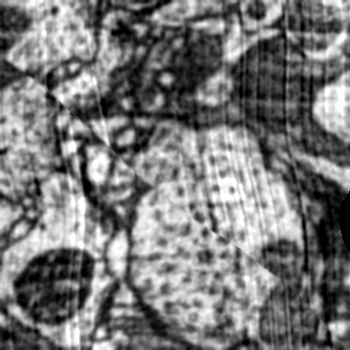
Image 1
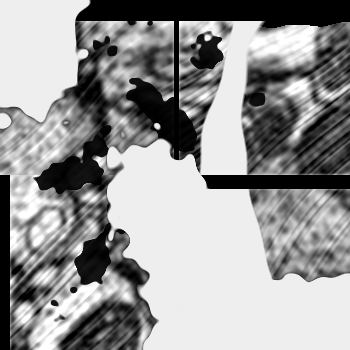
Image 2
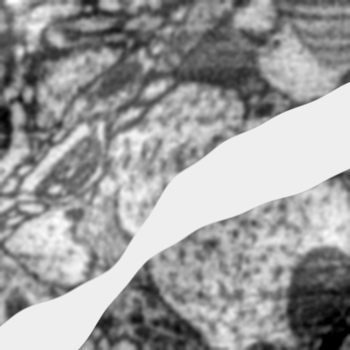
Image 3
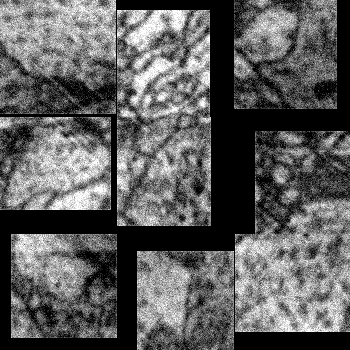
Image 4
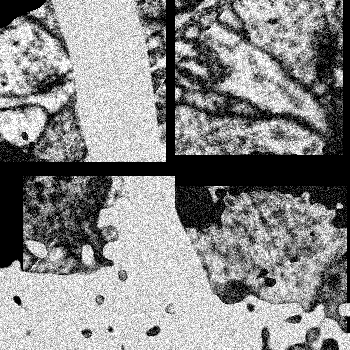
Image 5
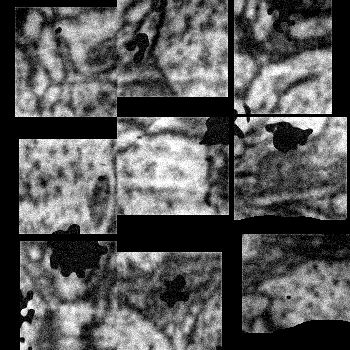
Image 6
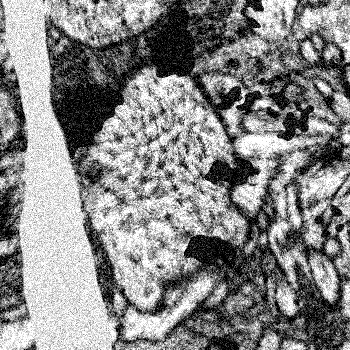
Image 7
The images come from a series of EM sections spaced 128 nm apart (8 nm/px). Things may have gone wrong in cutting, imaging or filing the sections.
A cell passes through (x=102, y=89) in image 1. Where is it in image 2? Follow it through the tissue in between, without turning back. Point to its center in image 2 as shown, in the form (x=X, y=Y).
(x=131, y=135)

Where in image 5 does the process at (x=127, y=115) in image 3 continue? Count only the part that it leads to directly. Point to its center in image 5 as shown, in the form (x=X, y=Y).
(x=211, y=104)

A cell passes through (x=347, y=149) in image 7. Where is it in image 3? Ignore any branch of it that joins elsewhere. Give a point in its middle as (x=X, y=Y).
(x=120, y=88)

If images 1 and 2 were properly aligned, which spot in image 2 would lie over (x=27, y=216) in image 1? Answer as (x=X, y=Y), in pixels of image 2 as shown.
(x=46, y=289)

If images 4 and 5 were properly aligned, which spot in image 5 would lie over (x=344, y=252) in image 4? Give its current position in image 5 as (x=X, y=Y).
(x=268, y=260)

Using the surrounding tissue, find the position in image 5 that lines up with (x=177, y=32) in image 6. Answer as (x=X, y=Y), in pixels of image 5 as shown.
(x=183, y=126)

